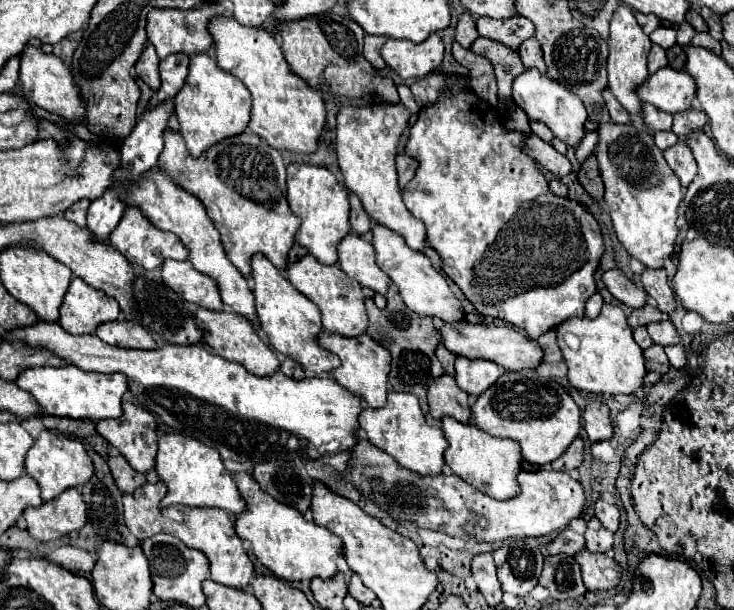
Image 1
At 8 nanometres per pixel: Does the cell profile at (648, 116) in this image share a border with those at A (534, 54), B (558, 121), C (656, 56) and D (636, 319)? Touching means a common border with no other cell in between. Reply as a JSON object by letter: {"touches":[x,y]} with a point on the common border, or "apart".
{"A":"apart","B":"apart","C":"apart","D":"apart"}

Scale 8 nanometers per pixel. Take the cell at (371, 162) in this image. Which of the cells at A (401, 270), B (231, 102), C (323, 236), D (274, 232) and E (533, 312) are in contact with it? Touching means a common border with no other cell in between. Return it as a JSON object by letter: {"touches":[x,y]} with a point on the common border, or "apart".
{"A":{"touches":[399,235]},"B":"apart","C":{"touches":[344,186]},"D":"apart","E":{"touches":[414,215]}}

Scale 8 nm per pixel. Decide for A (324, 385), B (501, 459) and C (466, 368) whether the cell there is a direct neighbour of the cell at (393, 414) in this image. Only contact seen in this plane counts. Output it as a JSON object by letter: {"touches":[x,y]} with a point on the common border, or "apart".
{"A":{"touches":[358,421]},"B":{"touches":[447,443]},"C":"apart"}

